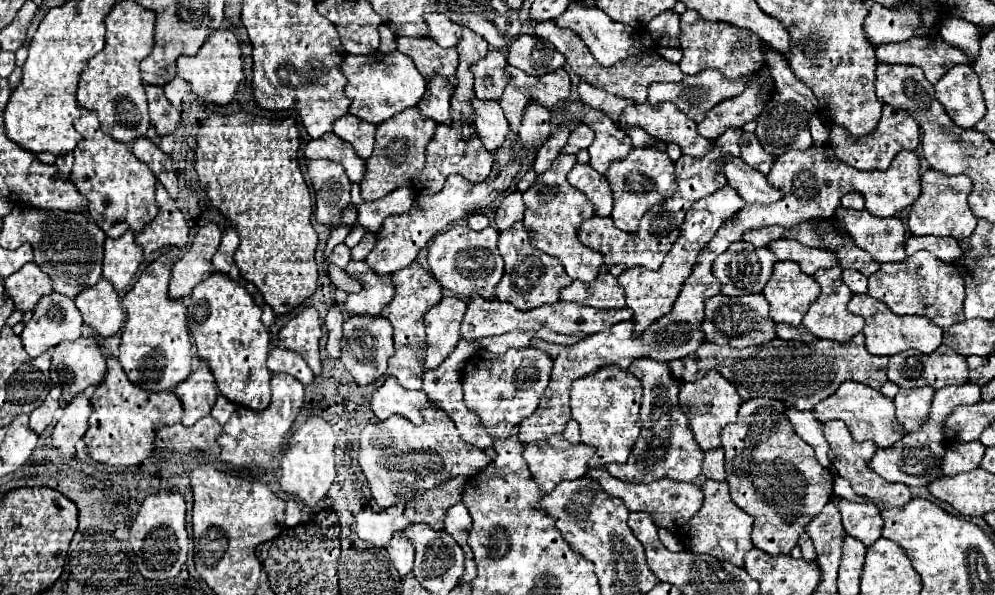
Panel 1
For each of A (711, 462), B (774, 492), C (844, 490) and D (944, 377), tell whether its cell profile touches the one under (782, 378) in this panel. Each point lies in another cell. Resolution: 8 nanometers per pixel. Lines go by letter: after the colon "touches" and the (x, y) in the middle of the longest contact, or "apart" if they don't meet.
A: apart
B: touches (767, 397)
C: apart
D: touches (886, 368)

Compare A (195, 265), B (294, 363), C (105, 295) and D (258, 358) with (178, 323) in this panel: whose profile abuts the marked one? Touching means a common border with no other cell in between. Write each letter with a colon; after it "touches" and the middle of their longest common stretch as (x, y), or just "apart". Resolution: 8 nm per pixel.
A: touches (168, 287)
B: apart
C: touches (124, 313)
D: touches (189, 333)

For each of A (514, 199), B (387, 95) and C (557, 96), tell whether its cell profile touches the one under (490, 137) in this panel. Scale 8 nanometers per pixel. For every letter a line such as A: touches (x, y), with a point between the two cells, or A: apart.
A: apart
B: apart
C: touches (504, 114)

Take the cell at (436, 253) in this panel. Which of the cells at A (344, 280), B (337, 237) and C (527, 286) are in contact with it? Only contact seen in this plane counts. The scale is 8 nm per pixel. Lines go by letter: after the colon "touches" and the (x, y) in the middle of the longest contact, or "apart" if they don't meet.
A: apart
B: apart
C: touches (503, 264)

